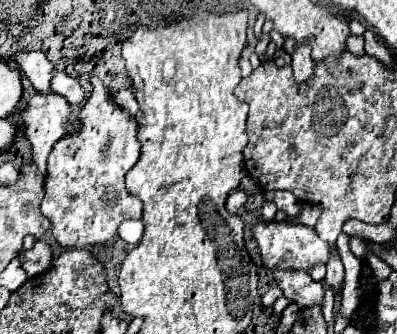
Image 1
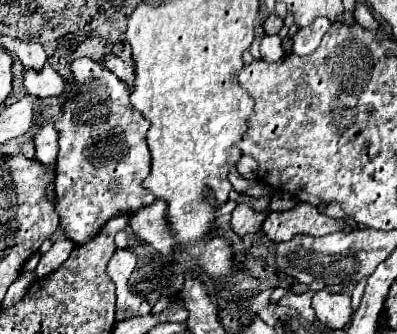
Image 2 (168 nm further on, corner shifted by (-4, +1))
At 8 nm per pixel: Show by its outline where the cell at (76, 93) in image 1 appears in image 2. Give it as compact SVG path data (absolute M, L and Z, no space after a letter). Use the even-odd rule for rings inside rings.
M46 63L40 71L24 69L24 87L34 97L58 97L66 91L66 83L62 77Z

